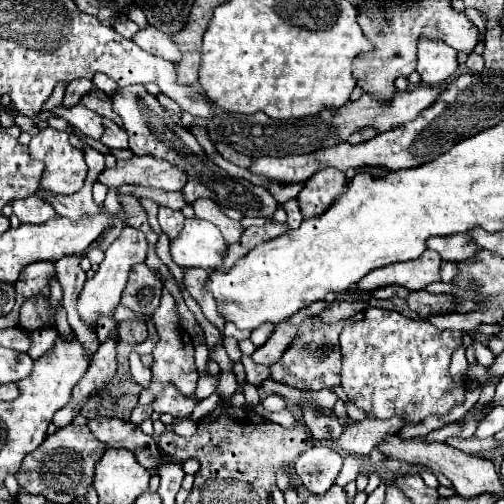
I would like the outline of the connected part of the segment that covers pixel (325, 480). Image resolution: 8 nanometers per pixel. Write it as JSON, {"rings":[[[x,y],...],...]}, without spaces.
{"rings":[[[313,446],[301,454],[301,460],[297,462],[295,472],[311,494],[323,496],[335,484],[341,464],[343,464],[343,458],[333,448]]]}

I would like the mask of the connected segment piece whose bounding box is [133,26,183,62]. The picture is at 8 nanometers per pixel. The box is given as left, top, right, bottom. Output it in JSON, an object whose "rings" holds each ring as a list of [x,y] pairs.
{"rings":[[[147,26],[145,30],[139,30],[137,36],[133,36],[133,42],[137,46],[141,46],[143,50],[155,54],[155,56],[161,56],[161,58],[167,58],[171,62],[179,62],[181,60],[181,52],[177,48],[177,44],[163,32],[159,32],[157,28],[151,28]]]}

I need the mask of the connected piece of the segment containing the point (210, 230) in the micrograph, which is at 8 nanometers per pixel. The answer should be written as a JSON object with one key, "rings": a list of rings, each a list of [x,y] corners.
{"rings":[[[185,220],[183,232],[171,242],[173,262],[181,268],[217,270],[227,256],[227,242],[219,228],[207,220]]]}

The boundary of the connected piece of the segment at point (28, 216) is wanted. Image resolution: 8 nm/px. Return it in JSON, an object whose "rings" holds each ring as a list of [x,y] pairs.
{"rings":[[[37,194],[11,200],[9,204],[13,208],[13,214],[23,224],[41,224],[41,222],[51,220],[51,216],[55,216],[55,210],[45,200],[41,200]]]}

